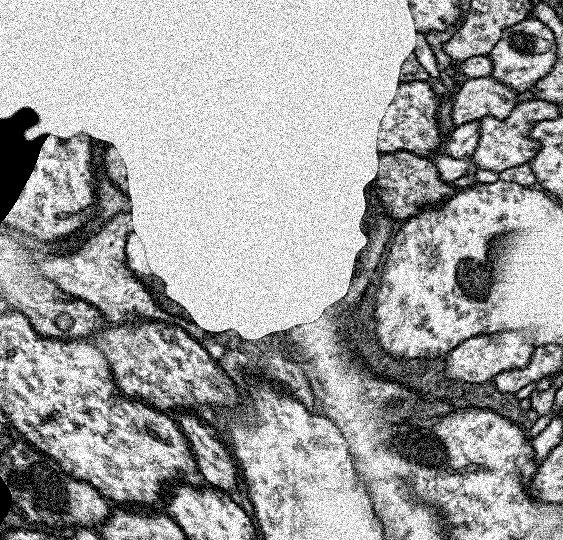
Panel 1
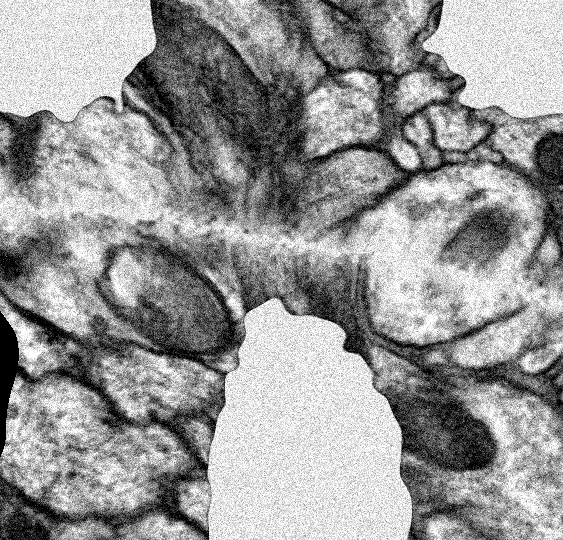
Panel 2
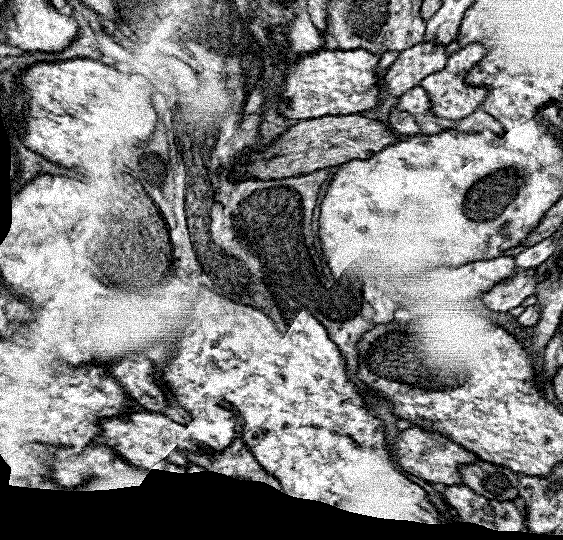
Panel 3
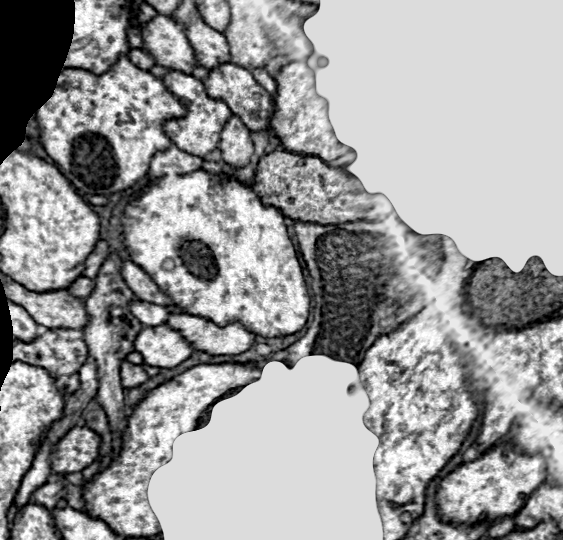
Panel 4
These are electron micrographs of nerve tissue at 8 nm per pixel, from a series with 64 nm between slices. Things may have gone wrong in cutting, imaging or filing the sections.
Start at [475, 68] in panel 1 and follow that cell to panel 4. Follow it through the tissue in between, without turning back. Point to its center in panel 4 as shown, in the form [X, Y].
[212, 7]

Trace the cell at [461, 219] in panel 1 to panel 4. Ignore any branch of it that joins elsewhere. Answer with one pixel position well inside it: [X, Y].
[219, 251]

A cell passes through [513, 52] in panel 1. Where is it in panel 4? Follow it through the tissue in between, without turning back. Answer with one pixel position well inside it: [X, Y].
[209, 47]

